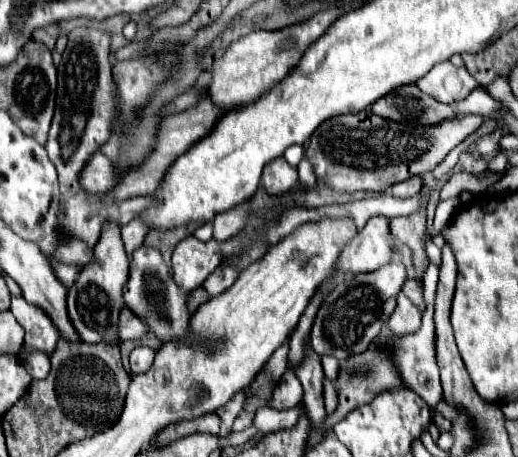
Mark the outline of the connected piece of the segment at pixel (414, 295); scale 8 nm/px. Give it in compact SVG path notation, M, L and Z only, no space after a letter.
M410 279L410 281L406 281L404 285L402 285L402 293L412 301L412 303L416 303L418 307L422 307L424 309L424 297L422 297L422 287L414 281L414 279Z

